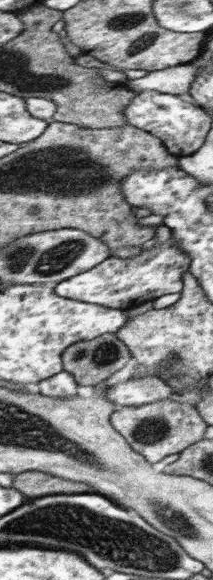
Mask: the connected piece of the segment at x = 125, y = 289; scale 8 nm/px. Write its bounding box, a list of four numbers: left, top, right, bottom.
[53,235,190,310]

